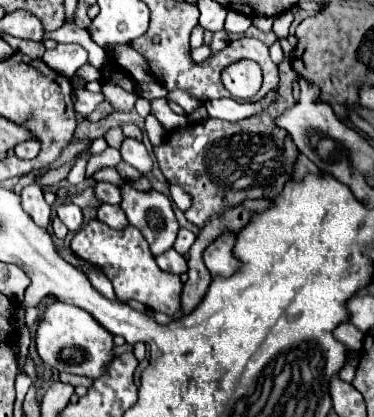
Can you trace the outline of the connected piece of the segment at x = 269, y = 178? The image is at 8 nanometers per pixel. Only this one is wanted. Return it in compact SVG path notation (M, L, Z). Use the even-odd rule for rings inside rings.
M290 60L280 64L280 98L268 110L246 120L228 122L220 118L208 118L202 124L188 124L172 134L168 134L166 144L154 148L160 170L170 184L178 184L184 192L192 196L192 208L186 210L186 218L200 230L226 210L252 198L276 198L286 182L292 180L292 172L298 160L298 148L294 140L276 126L276 118L292 108L296 100L292 98L292 82L296 72ZM284 138L286 138L286 162L284 162Z

